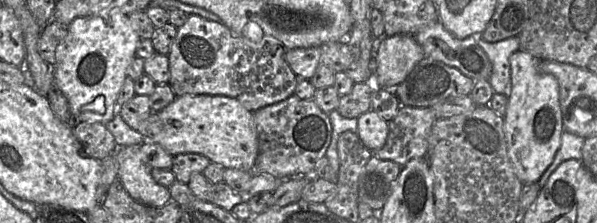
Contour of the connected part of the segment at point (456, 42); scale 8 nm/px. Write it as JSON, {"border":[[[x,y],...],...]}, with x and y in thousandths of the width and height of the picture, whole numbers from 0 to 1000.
{"border":[[[732,94],[702,135],[693,166],[707,211],[712,260],[760,300],[794,359],[819,359],[824,287],[801,202],[801,161],[769,175]]]}

